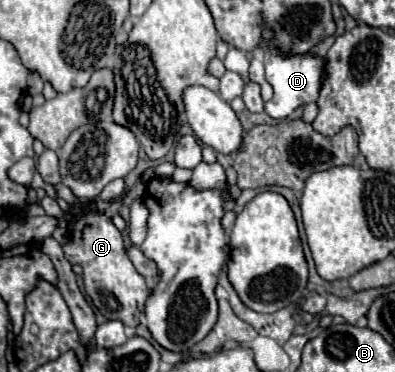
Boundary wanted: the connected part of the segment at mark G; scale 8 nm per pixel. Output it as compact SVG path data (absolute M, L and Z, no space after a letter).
M138 182L134 188L128 190L128 196L124 200L112 202L112 206L102 214L86 212L78 218L72 220L70 224L70 240L64 244L64 254L72 264L82 264L84 272L84 286L86 294L92 298L94 306L108 318L108 320L122 320L126 326L136 328L140 326L140 318L144 314L144 304L150 298L152 290L148 288L146 280L142 274L136 272L134 264L130 262L124 246L122 246L122 236L120 232L108 222L110 216L118 214L122 206L130 206L136 198L144 194L142 182Z

